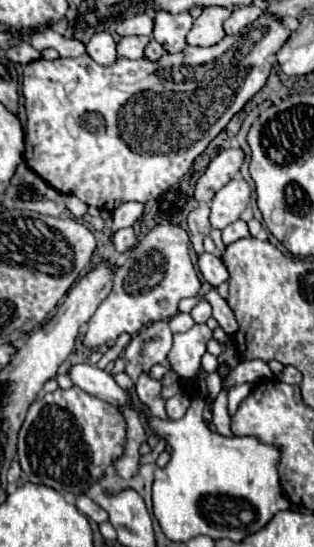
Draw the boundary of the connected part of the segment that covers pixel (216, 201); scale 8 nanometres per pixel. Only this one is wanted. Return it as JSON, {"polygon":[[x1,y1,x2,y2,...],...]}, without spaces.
{"polygon":[[232,179,226,183,212,199,212,211,210,211,210,223,212,229,224,229,226,225,240,219,240,213,246,209,250,201,250,185,244,179]]}

